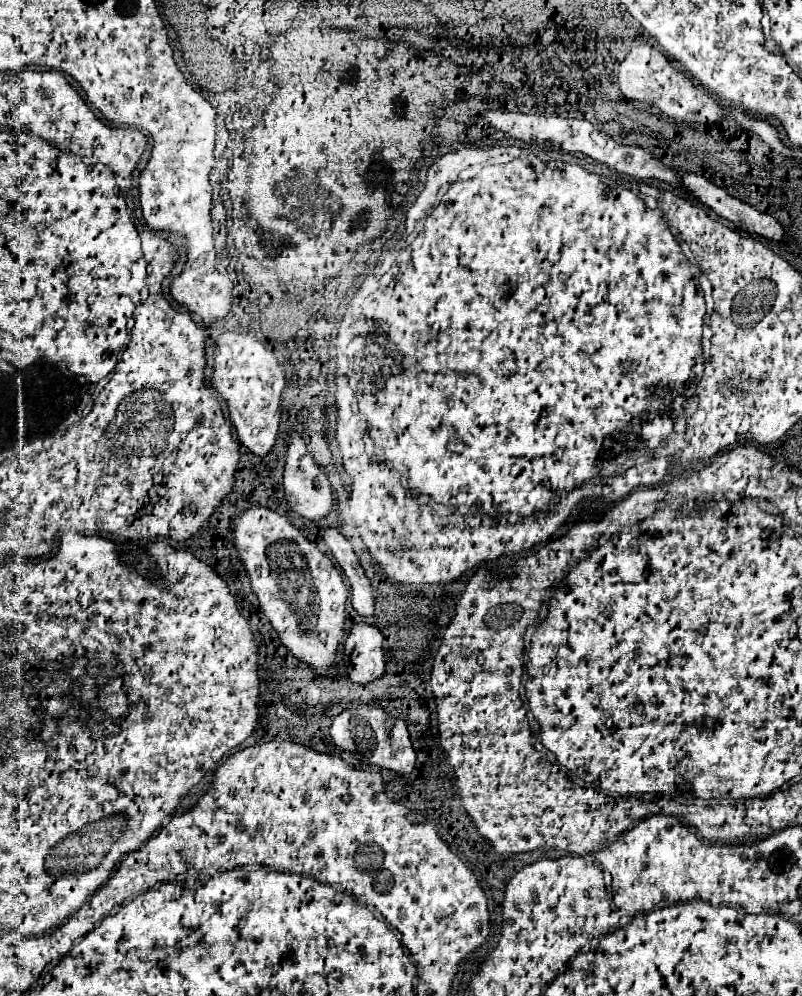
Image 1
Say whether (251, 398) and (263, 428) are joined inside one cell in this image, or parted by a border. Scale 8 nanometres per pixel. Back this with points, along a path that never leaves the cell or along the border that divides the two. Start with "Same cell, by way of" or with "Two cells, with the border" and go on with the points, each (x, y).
Same cell, by way of (255, 413)

